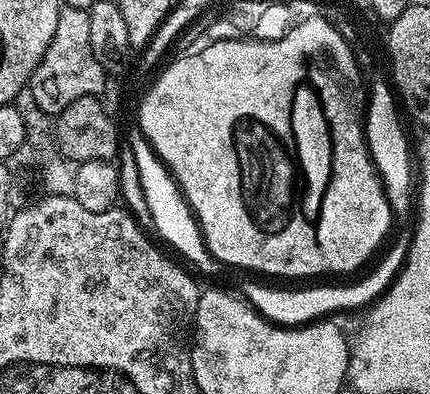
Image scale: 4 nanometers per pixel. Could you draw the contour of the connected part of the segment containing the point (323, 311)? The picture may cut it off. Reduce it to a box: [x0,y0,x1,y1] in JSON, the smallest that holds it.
[241,229,413,327]

